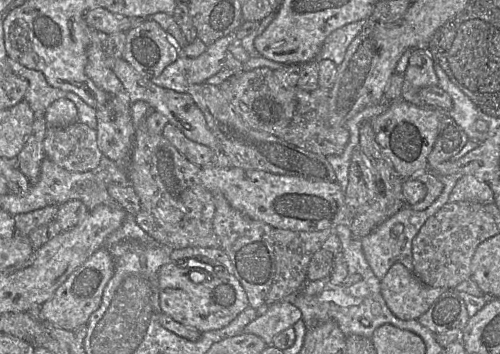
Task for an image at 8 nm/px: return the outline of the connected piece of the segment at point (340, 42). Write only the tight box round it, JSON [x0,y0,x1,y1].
[316,20,366,66]

